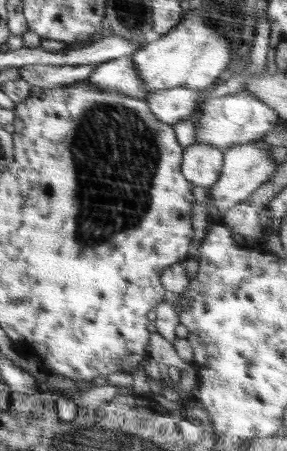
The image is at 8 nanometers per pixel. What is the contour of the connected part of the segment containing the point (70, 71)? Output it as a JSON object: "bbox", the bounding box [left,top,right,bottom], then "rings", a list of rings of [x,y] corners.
{"bbox":[19,64,98,88],"rings":[[[98,64],[84,65],[25,65],[19,68],[19,77],[31,86],[54,88],[86,80]]]}

